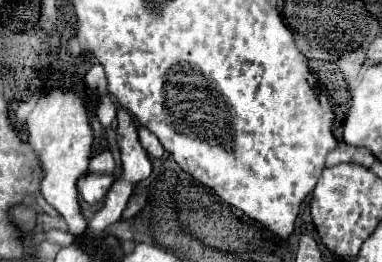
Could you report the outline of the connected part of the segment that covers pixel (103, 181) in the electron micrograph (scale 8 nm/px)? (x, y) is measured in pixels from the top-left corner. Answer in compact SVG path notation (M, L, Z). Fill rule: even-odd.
M84 174L78 180L78 192L88 204L96 204L106 196L112 182L114 182L114 176L110 174Z

